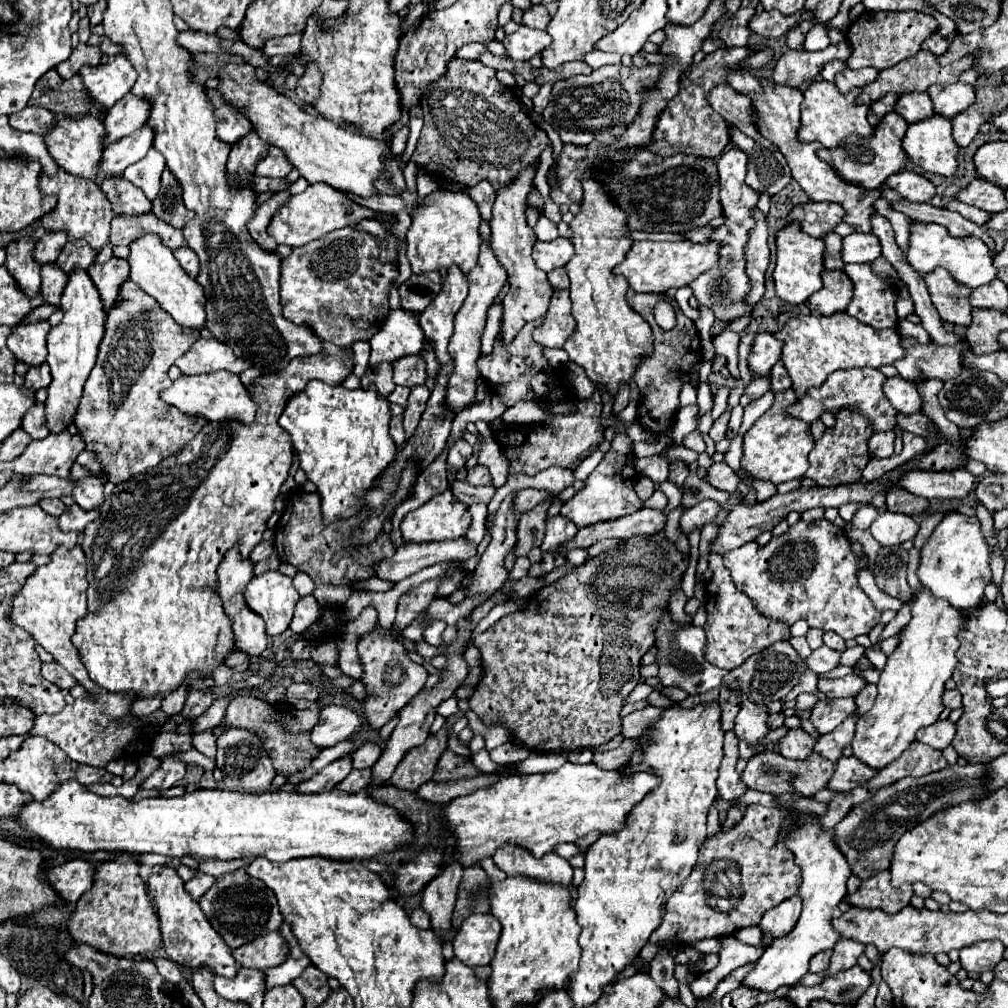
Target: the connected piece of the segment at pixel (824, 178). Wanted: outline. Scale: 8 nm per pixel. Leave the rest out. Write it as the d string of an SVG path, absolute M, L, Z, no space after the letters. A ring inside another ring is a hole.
M760 78L760 86L762 86L764 94L754 94L754 92L748 94L752 98L754 124L766 140L770 140L774 146L778 146L778 150L782 152L782 156L786 158L786 162L792 170L792 178L800 184L800 188L806 192L806 196L810 200L814 200L814 202L838 202L846 212L844 222L854 226L856 232L870 232L870 216L876 212L874 202L880 196L880 189L862 190L860 186L852 186L846 180L842 182L834 174L834 170L816 156L816 150L820 148L820 144L804 144L798 140L800 102L802 102L802 92L798 88L780 86L780 84L774 84L772 80L766 80L766 78Z

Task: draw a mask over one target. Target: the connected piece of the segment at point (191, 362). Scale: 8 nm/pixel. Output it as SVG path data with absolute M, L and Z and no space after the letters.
M204 330L202 336L190 346L190 350L176 360L176 366L184 374L208 374L216 370L242 374L246 368L250 368L250 362L234 356L230 346L214 340L214 336Z

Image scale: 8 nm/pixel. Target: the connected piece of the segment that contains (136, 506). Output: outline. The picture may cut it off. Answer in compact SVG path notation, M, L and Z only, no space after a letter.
M312 354L312 356L302 356L302 358L294 358L286 368L282 368L276 374L266 374L266 376L258 376L250 382L250 393L253 399L258 399L258 412L254 422L250 424L242 424L240 420L224 420L224 422L208 422L198 436L194 436L194 440L190 444L186 444L186 448L180 448L174 456L162 460L162 464L140 472L138 476L132 476L126 482L120 482L112 494L108 494L102 502L102 506L98 508L98 520L90 522L84 528L84 538L82 538L82 550L86 554L86 562L88 562L88 614L84 618L78 620L76 632L72 636L72 644L78 648L80 658L90 674L90 678L100 684L102 688L110 690L110 692L126 692L126 690L134 690L140 696L166 696L172 690L176 690L184 680L186 674L190 670L202 670L206 674L212 674L212 670L216 666L220 666L224 662L224 658L232 652L234 648L234 634L230 628L230 620L224 614L222 602L220 598L214 594L212 586L216 584L216 570L218 564L224 560L224 554L234 548L238 544L240 555L246 559L251 554L254 547L262 540L264 530L266 530L266 522L268 518L274 514L274 500L280 494L280 486L286 482L288 478L288 470L292 466L292 448L290 448L290 438L288 434L278 426L278 416L282 414L282 408L286 406L286 400L290 400L290 396L298 394L304 390L308 380L326 380L326 384L330 386L338 386L342 384L348 374L354 368L354 360L346 358L344 354Z

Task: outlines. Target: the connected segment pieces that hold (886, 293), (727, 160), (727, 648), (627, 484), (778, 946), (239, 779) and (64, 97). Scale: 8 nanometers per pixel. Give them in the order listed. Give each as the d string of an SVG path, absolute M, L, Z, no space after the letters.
M846 264L844 272L854 284L854 296L846 312L872 328L894 328L898 324L894 286L878 278L870 264Z
M730 148L718 160L720 204L722 204L722 214L724 214L726 222L710 234L710 240L720 244L720 258L718 258L718 264L710 272L704 272L702 276L698 276L696 280L690 282L692 296L698 300L698 304L704 308L710 308L714 312L716 320L722 320L722 322L734 322L740 316L752 314L752 304L742 302L750 290L750 278L744 272L746 270L744 248L748 244L748 234L754 228L752 210L758 204L758 194L744 184L746 164L748 164L748 156L738 148Z
M714 552L710 554L710 570L714 572L714 576L706 586L708 622L704 626L704 630L706 630L704 656L710 664L714 664L722 670L732 670L732 668L738 668L752 654L768 648L770 644L790 638L790 628L786 624L766 620L762 614L758 614L758 610L746 598L746 594L734 586L730 572L726 572L726 568L722 564L722 556L718 556Z
M616 434L610 450L604 456L604 460L586 478L586 488L576 492L568 502L564 502L564 506L560 510L560 514L564 518L572 520L578 528L584 528L584 526L590 526L596 522L616 520L620 516L634 514L644 506L644 502L634 492L636 470L634 470L634 452L632 452L630 444L632 444L632 440L626 434Z
M810 820L806 826L786 826L782 832L786 846L796 854L796 862L802 868L802 884L800 884L800 898L802 898L802 914L798 924L786 936L774 940L756 962L756 966L744 976L740 986L748 986L762 992L774 992L780 986L794 986L802 980L808 972L808 962L814 954L824 952L836 944L840 934L832 928L832 918L840 916L838 904L847 894L846 883L850 878L850 866L840 850L834 846L832 836L834 832L824 832L818 822Z
M228 730L218 738L218 754L216 754L216 766L222 772L220 786L224 790L238 790L238 792L266 792L272 784L272 778L276 776L270 756L266 754L264 746L260 744L260 738L250 730Z
M48 70L36 82L28 104L42 106L54 114L70 118L88 114L102 116L100 112L94 112L94 108L90 108L90 100L86 100L86 88L82 88L82 78L72 76L70 80L62 80L56 70Z

